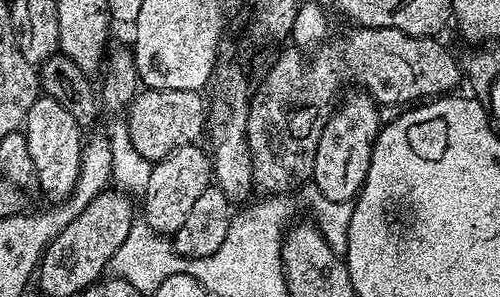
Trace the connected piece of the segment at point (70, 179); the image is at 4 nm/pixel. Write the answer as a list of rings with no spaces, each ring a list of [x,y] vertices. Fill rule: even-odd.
[[[40,96],[28,108],[28,116],[24,123],[24,133],[28,140],[28,149],[32,160],[36,163],[39,191],[50,200],[65,200],[76,188],[76,180],[80,176],[80,160],[82,159],[83,127],[56,100]]]

